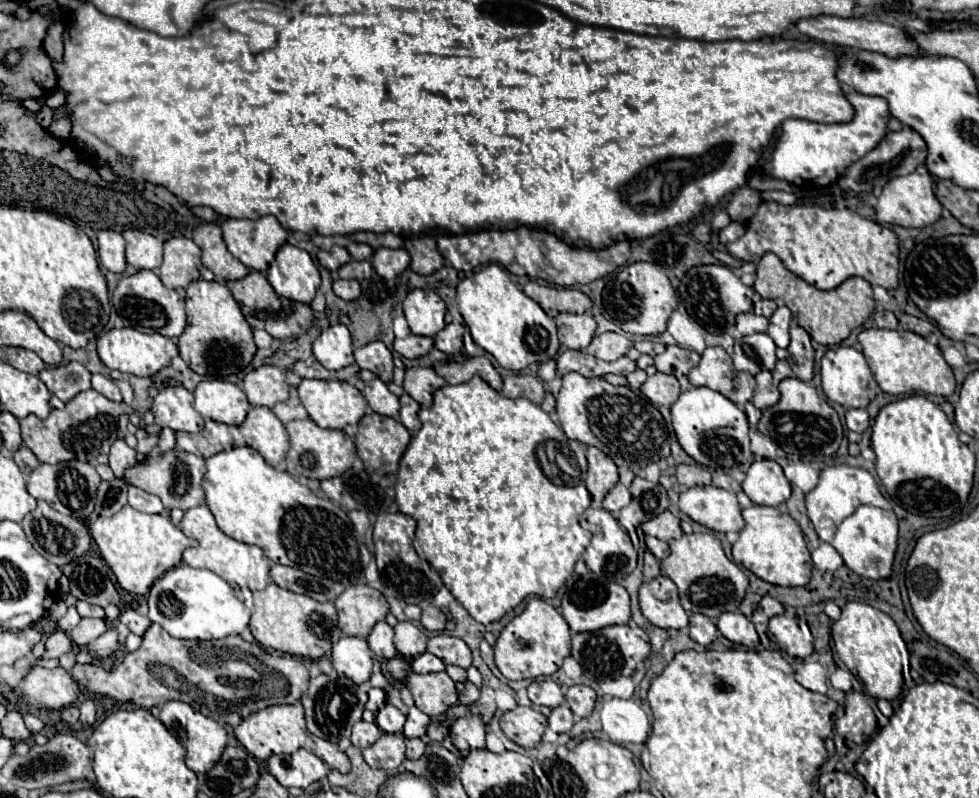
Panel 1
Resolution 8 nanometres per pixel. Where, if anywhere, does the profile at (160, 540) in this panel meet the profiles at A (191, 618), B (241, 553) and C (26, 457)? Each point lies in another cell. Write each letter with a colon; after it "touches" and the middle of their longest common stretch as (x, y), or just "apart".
A: touches (161, 575)
B: touches (188, 537)
C: apart

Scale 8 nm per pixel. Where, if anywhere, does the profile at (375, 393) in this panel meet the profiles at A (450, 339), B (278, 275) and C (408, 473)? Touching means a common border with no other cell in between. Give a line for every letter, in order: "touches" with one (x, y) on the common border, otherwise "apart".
A: apart
B: apart
C: apart

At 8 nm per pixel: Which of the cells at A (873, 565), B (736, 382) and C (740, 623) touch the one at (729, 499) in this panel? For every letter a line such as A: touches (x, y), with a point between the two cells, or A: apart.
A: apart
B: apart
C: apart

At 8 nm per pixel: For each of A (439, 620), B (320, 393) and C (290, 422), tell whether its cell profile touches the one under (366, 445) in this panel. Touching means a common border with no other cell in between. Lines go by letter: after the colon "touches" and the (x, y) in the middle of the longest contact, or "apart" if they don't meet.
A: apart
B: touches (361, 418)
C: touches (355, 447)

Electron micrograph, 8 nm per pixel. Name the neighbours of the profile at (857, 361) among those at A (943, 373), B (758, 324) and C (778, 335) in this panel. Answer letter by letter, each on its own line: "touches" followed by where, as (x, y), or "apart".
A: touches (869, 367)
B: apart
C: apart

